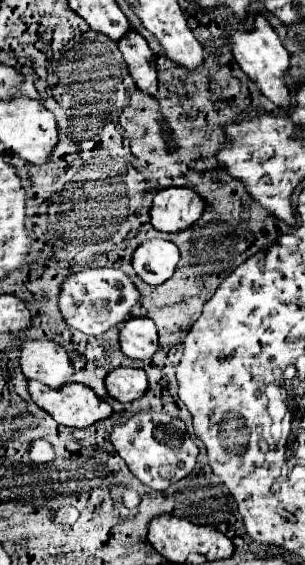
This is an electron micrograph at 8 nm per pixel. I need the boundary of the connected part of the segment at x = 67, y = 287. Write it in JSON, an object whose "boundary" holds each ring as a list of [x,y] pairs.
{"boundary":[[[83,269],[69,279],[65,279],[59,299],[59,311],[63,313],[65,321],[85,333],[85,335],[101,335],[113,327],[119,327],[131,317],[131,309],[141,301],[139,289],[133,285],[129,275],[117,269]]]}

